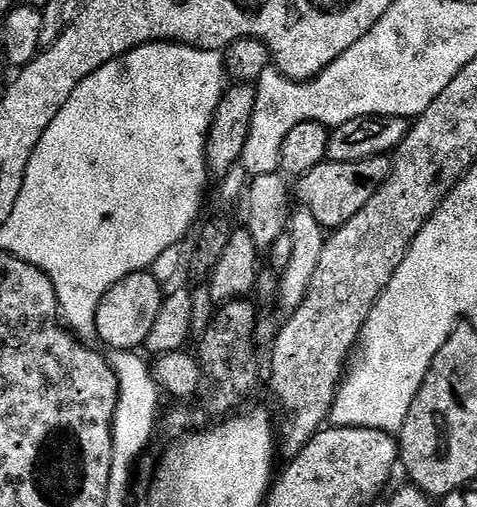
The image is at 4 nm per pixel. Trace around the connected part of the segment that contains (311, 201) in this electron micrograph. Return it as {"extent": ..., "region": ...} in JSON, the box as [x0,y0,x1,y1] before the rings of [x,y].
{"extent":[294,155,392,230],"region":[[[387,155],[354,162],[325,162],[299,177],[297,184],[300,185],[295,186],[294,192],[297,197],[300,195],[304,203],[301,204],[303,211],[314,214],[326,230],[335,230],[350,222],[350,218],[354,218],[354,214],[358,214],[358,210],[362,210],[374,194],[378,194],[378,190],[388,181],[391,169],[392,162]]]}

